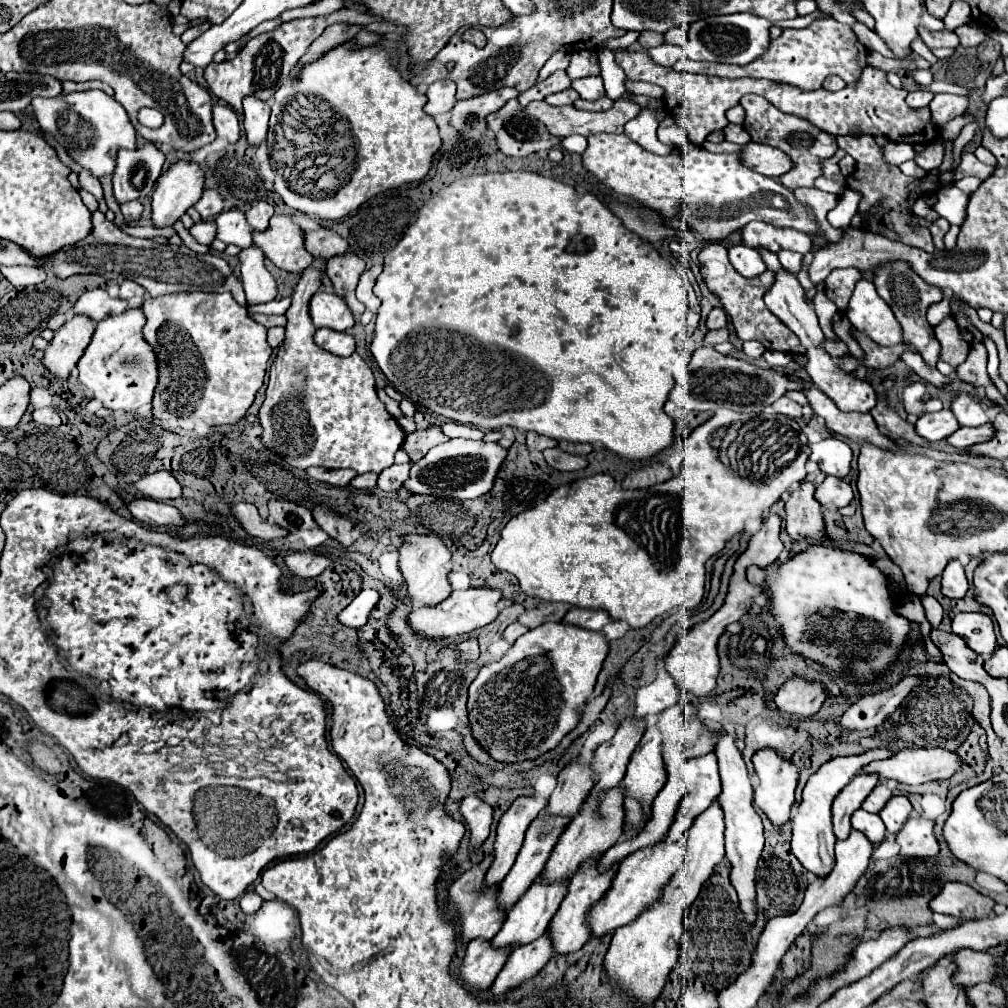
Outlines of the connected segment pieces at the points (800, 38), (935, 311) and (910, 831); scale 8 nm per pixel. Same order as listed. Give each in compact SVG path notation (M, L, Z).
M819 18L801 30L783 30L783 34L771 40L769 50L751 62L751 66L729 66L717 62L695 62L691 58L683 58L672 66L677 72L701 72L719 78L765 78L773 82L793 84L801 90L817 90L829 74L841 76L847 84L859 80L863 68L867 66L867 48L857 40L855 32L847 24L839 24L833 18Z
M945 294L945 298L941 302L929 306L929 310L927 310L927 322L935 328L937 322L941 322L941 318L947 318L949 314L951 314L951 310L949 310L949 294Z
M909 818L903 830L897 834L897 844L903 856L935 856L939 852L939 842L933 834L935 822L927 818Z

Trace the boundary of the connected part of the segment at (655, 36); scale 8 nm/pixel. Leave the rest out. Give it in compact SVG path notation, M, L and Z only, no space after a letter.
M641 32L641 36L639 36L639 40L637 40L645 50L649 50L649 48L653 48L653 46L661 46L663 42L665 42L665 38L663 38L663 34L659 34L659 32Z

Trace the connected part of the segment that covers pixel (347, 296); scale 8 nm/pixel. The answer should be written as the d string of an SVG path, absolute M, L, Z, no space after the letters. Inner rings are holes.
M353 252L337 254L327 260L327 276L333 282L335 294L347 302L347 306L353 310L355 316L361 316L365 312L365 306L355 298L355 288L363 270L365 262Z

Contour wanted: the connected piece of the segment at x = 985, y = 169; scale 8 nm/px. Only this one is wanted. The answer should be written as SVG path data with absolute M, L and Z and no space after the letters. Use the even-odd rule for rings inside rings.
M963 152L961 154L961 164L953 172L953 182L961 180L965 176L977 176L977 178L985 180L985 178L991 176L991 172L993 172L993 166L987 166L987 164L979 162L973 152Z

